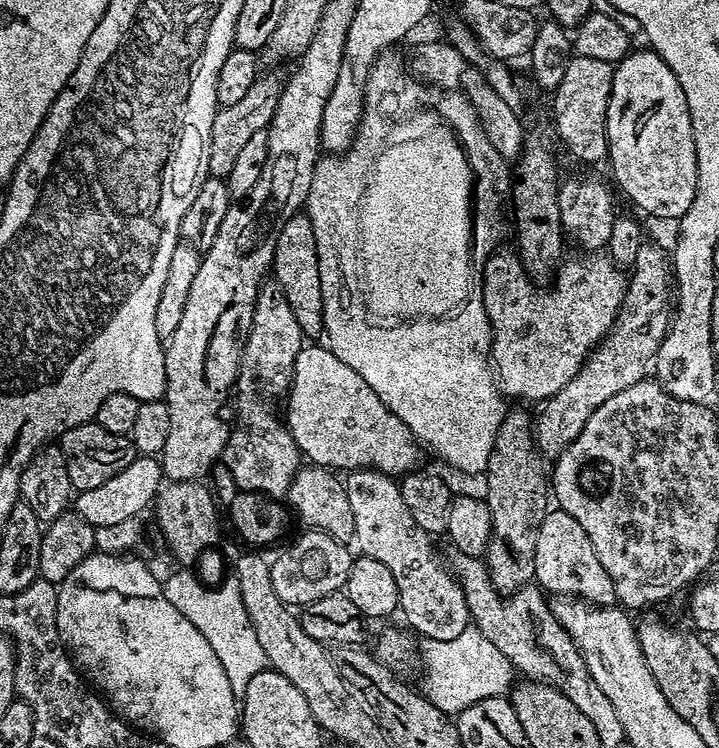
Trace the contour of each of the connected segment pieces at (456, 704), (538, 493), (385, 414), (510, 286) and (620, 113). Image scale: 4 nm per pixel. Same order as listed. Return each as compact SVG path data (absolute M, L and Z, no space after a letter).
M473 624L452 639L423 639L418 654L425 672L423 695L432 705L449 714L459 714L482 698L505 695L514 682L512 664Z
M505 411L504 420L498 426L498 434L486 469L486 477L488 476L486 499L492 523L492 537L488 543L486 565L492 585L502 594L517 592L518 589L533 583L536 574L534 546L538 546L538 526L542 526L542 518L546 518L546 514L550 511L550 480L546 475L546 468L544 472L545 461L534 443L533 427L532 416L528 417L524 412Z
M312 342L301 348L294 362L292 386L286 397L287 404L286 423L290 434L301 457L313 465L329 470L372 468L375 472L384 472L393 478L403 477L419 465L416 463L420 460L422 448L412 431L388 410L382 398L378 398L378 394L374 394L374 390L370 390L370 386L366 386L366 382L358 374L354 374L350 366L346 366L346 362L334 358L334 354L326 346L320 345L319 348L316 342Z
M497 250L483 261L484 285L481 286L480 293L478 293L478 299L486 310L486 318L490 318L490 330L492 331L492 354L490 359L492 361L494 375L498 381L498 387L505 397L513 396L516 400L538 400L538 402L545 402L551 399L552 396L558 394L558 392L578 374L579 368L587 362L588 356L596 349L596 345L608 335L608 330L616 320L618 310L624 301L626 276L617 265L612 263L607 255L584 254L580 255L584 257L576 256L573 260L568 258L561 263L560 267L557 268L554 273L554 279L550 284L552 289L550 289L549 292L536 292L537 285L530 279L519 255L512 250L509 250L509 252L504 251L505 250Z
M651 50L629 51L615 65L612 74L612 89L606 110L606 134L608 135L607 163L612 164L615 187L625 192L642 211L656 220L678 222L690 210L698 186L698 162L694 150L694 130L690 122L690 110L686 106L686 94L674 78L674 70L662 62L662 58Z

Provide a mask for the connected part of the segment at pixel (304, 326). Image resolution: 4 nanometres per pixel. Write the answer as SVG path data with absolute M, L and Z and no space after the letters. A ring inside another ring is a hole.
M308 215L291 216L286 226L282 226L278 233L278 242L274 242L270 272L274 282L286 296L290 310L294 310L294 318L298 320L298 326L304 331L305 337L319 337L324 330L322 278L318 278L318 250L314 246L314 226L310 226Z

